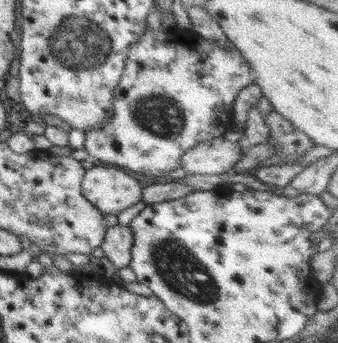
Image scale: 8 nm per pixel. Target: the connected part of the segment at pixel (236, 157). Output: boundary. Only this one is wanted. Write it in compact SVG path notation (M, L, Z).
M216 137L187 150L181 158L181 168L192 174L224 174L241 159L240 145Z

